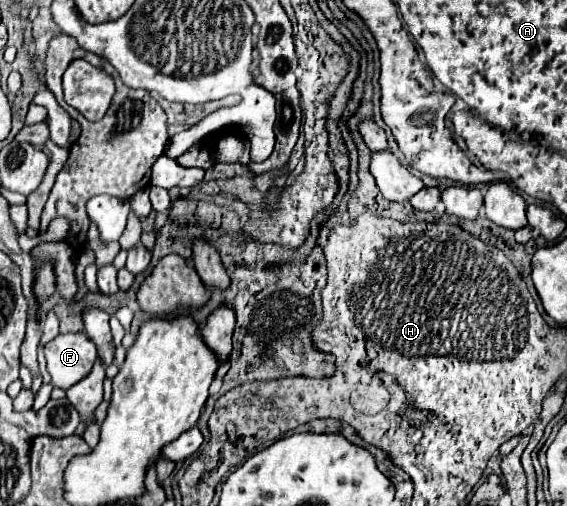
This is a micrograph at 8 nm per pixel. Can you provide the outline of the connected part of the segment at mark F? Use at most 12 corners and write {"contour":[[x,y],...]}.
{"contour":[[83,332],[45,344],[51,384],[67,390],[91,372],[97,350]]}

